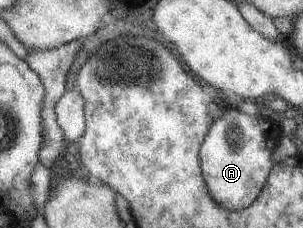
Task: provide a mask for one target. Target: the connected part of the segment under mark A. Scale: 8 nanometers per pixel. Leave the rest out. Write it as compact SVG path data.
M225 107L225 110L226 114L223 113L205 132L198 160L203 181L212 200L226 208L240 210L252 204L264 186L273 163L271 154L275 138L279 135L278 124L258 120L258 116L248 116L229 107Z

